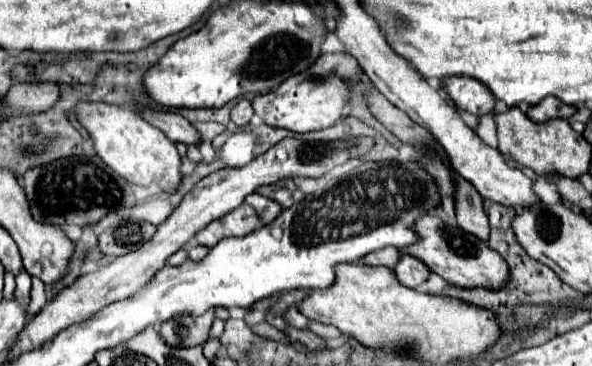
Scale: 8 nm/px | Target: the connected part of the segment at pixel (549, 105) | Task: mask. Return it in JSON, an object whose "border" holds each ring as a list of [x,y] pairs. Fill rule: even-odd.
{"border":[[[546,97],[540,105],[532,105],[526,113],[532,121],[546,121],[552,117],[564,117],[564,103],[556,101],[554,97]]]}

